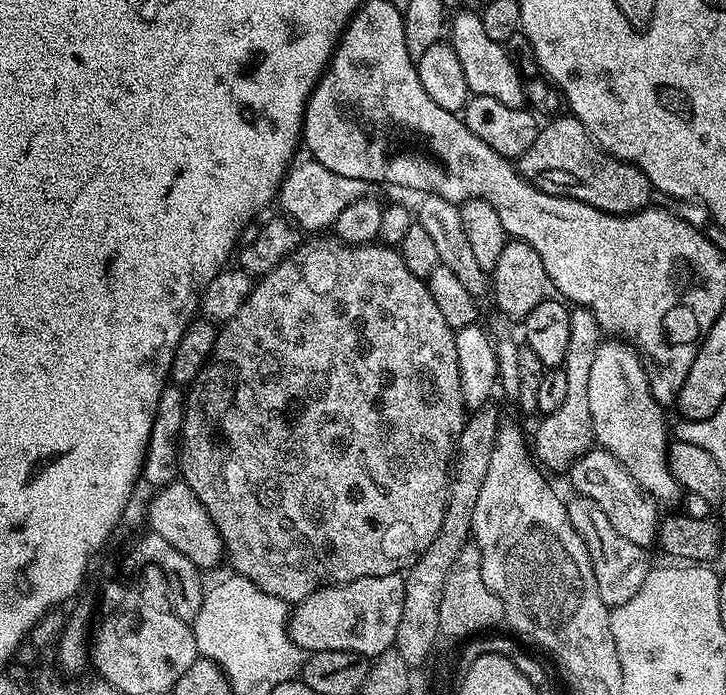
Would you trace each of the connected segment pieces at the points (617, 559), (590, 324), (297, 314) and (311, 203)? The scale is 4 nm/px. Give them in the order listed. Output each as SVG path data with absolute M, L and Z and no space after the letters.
M573 495L571 499L572 501L569 499L566 504L568 517L574 530L588 547L594 578L598 582L598 594L610 610L622 606L630 598L634 598L642 582L646 582L650 571L649 553L645 549L634 546L634 542L626 542L626 538L622 538L618 530L610 526L610 518L606 518L606 514L602 514L602 510L598 510L594 502L590 502L585 496L578 495Z
M573 307L570 311L570 342L566 346L566 358L562 365L564 397L561 398L560 405L537 426L536 444L534 440L535 459L549 473L550 471L563 473L571 468L573 460L577 460L581 453L587 452L593 443L588 387L590 386L590 366L594 363L594 354L601 343L601 323L594 318L589 308Z
M320 234L315 238L305 239L288 257L282 262L278 262L278 266L271 268L265 276L259 277L253 283L250 295L242 302L238 314L234 314L234 318L226 321L217 331L211 356L205 361L196 380L187 389L184 401L184 421L180 431L180 476L188 483L190 490L194 490L198 502L202 502L202 506L206 506L206 514L210 514L210 518L224 543L224 555L227 563L232 563L231 571L235 575L249 579L258 590L273 595L274 598L284 600L289 606L299 604L300 601L310 594L314 594L319 588L330 588L333 584L354 582L358 578L366 578L367 576L400 574L411 568L412 563L424 553L426 546L430 546L430 542L434 542L434 534L438 534L438 530L442 526L442 518L446 514L446 502L448 501L450 465L456 451L456 440L464 429L466 419L462 382L458 374L456 334L454 329L442 318L442 312L438 310L438 304L434 302L427 283L421 277L410 274L410 270L406 270L404 259L395 247L383 242L345 244L343 240L335 238L327 240L324 236L327 235Z
M308 158L305 161L305 164L298 165L296 169L293 167L285 175L280 184L278 205L280 204L281 210L285 212L281 213L295 224L297 229L316 234L321 230L331 229L332 223L338 218L338 214L342 214L342 210L346 210L346 206L365 199L366 184L358 178L346 178L346 174L334 174L334 170L322 166L317 160Z

